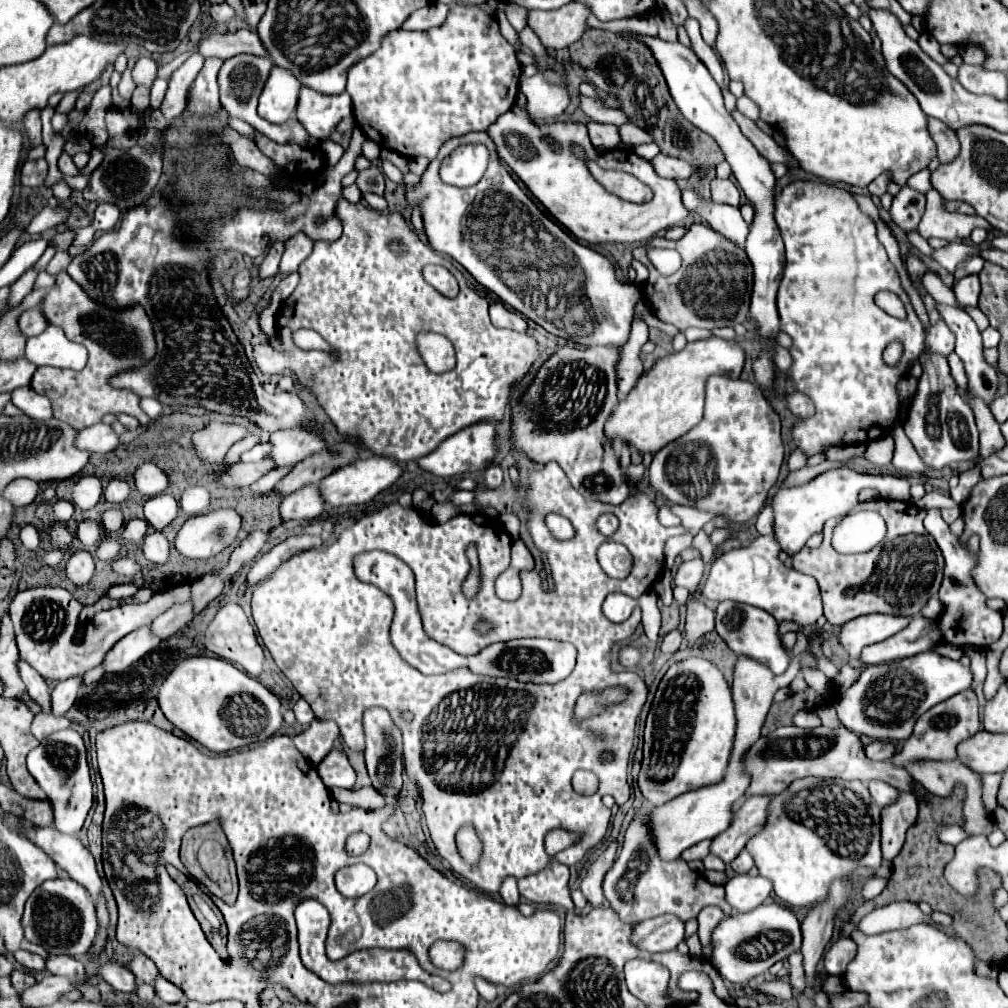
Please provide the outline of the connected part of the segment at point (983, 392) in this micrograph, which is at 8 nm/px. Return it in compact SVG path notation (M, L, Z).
M937 304L937 310L939 310L939 316L945 320L945 324L949 326L949 330L953 330L955 334L955 340L957 340L955 354L963 360L971 394L991 404L997 390L997 370L989 366L983 358L981 332L977 330L971 316L963 312L961 308Z

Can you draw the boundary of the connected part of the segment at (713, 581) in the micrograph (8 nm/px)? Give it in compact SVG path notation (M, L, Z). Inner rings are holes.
M773 534L757 536L747 548L735 548L719 556L701 582L701 596L713 602L733 600L763 608L781 624L785 620L811 626L823 616L821 592L815 578L805 576L779 560L781 546Z

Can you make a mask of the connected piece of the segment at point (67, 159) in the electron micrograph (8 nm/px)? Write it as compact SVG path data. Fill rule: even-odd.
M63 152L57 160L57 168L63 172L63 174L69 174L69 176L77 176L79 174L79 168L73 164L71 156L67 152Z

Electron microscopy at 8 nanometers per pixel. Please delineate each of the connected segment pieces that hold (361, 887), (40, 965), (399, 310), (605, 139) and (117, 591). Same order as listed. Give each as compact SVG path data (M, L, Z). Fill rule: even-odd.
M355 864L337 872L337 888L343 896L363 896L377 884L375 872L365 864Z
M17 950L13 952L15 960L25 966L25 970L29 970L31 974L37 974L37 972L43 972L45 970L45 960L41 956L35 956L31 952L25 952L25 950Z
M339 200L337 204L337 214L343 222L343 234L339 240L335 242L317 241L314 243L313 252L311 256L299 266L299 274L301 274L301 280L291 296L291 300L285 300L283 302L283 308L281 308L281 314L279 314L279 322L283 322L279 326L279 338L281 338L281 346L283 350L275 350L273 346L269 344L257 344L253 348L253 358L255 358L255 364L261 368L261 372L271 372L271 374L277 374L277 372L291 372L295 376L295 380L321 404L321 408L325 410L325 414L331 418L331 422L335 424L337 432L341 436L351 436L351 438L357 438L357 442L361 442L365 448L369 448L373 454L377 456L385 456L385 458L393 458L393 460L399 460L399 462L409 462L409 460L417 460L421 456L427 456L429 452L433 452L445 438L453 436L455 432L459 432L461 428L465 426L471 426L475 424L477 420L503 420L503 408L507 404L507 398L509 398L509 392L511 392L511 386L529 370L529 366L539 358L539 348L537 348L537 342L527 336L527 334L521 334L521 332L513 332L513 330L499 330L491 324L489 320L489 302L485 298L481 298L477 292L473 292L467 284L465 284L465 278L463 274L453 266L453 262L445 260L445 256L439 256L437 252L433 252L431 246L423 244L419 240L419 236L409 228L409 224L405 222L405 218L397 212L377 212L373 208L365 208L363 204L349 204L347 200ZM391 240L401 240L401 244L407 246L407 254L405 256L395 256L391 250L389 250L389 242ZM447 262L447 270L455 274L457 282L459 282L459 294L455 298L447 298L443 294L439 294L431 284L427 284L423 280L423 274L421 274L421 268L427 266L427 264L443 264L445 266ZM297 328L311 328L315 332L319 332L333 348L337 348L339 352L339 360L335 360L333 356L329 356L327 352L321 352L321 350L301 350L293 344L291 340L291 332L297 330ZM415 330L433 330L433 332L439 332L443 336L447 336L455 350L457 350L457 366L451 370L451 372L445 372L445 374L433 374L431 370L427 370L427 366L423 364L423 360L419 358L417 354L417 346L415 346Z
M589 122L589 138L593 146L603 146L603 148L615 148L619 140L619 130L613 124L599 124L599 122Z
M117 584L117 586L113 586L113 588L109 588L109 596L111 598L115 598L115 600L125 600L125 598L129 598L129 596L133 596L137 592L137 586L133 586L133 584Z

